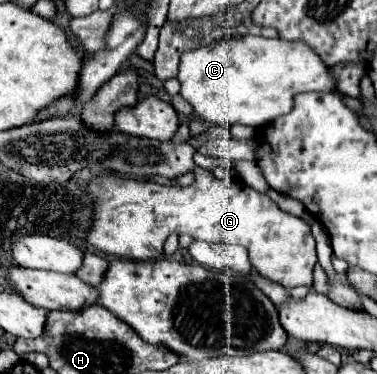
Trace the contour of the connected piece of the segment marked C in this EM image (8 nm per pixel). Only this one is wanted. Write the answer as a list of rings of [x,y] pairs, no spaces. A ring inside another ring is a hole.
[[[260,36],[222,38],[208,46],[184,52],[180,58],[178,80],[182,84],[180,94],[192,104],[194,114],[200,120],[216,124],[216,126],[244,124],[244,126],[260,128],[268,120],[288,114],[292,110],[294,94],[334,90],[334,80],[328,74],[328,68],[324,66],[324,62],[320,62],[320,58],[316,58],[316,54],[312,54],[312,50],[308,50],[308,46],[304,46],[302,42],[284,42],[280,38],[268,40]]]

